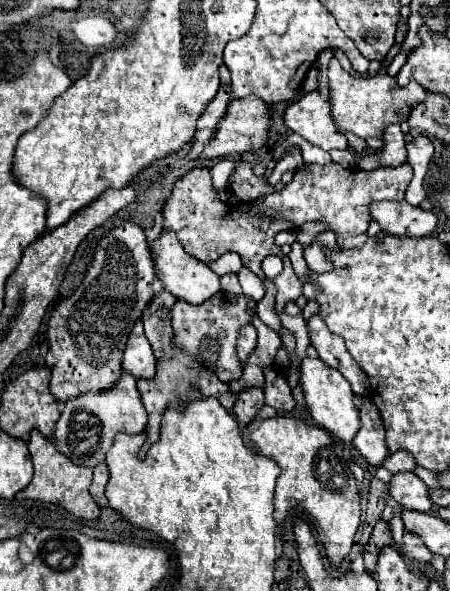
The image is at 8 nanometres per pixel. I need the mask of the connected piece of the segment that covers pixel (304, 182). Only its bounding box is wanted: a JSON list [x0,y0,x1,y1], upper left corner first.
[164,163,412,315]

